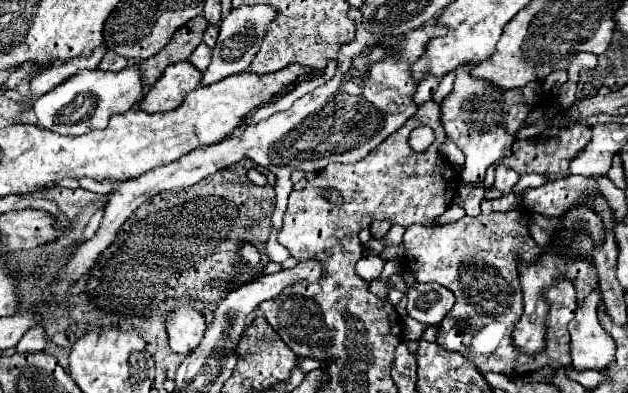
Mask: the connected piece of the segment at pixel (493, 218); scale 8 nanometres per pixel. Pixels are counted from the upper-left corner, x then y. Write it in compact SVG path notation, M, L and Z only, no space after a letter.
M491 212L489 214L479 214L477 217L464 216L456 223L438 225L438 227L424 227L424 229L434 229L434 233L422 233L418 225L412 225L404 233L404 245L406 245L406 257L404 257L404 267L412 269L416 275L416 281L438 281L440 285L448 287L456 295L456 305L452 311L444 317L444 323L438 325L438 339L436 343L444 347L446 351L456 351L470 359L480 373L504 373L508 377L516 375L530 375L542 367L568 367L570 365L570 335L568 335L568 323L576 313L576 301L572 295L572 283L566 279L558 279L552 287L544 289L544 299L550 305L548 317L546 317L546 347L538 355L526 355L516 345L512 343L512 331L518 319L522 317L522 289L520 289L520 273L518 267L536 263L544 251L536 245L536 241L528 233L528 221L530 215L525 212Z

